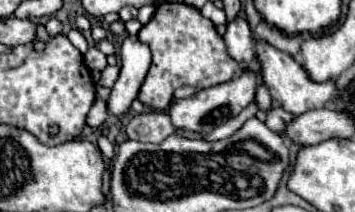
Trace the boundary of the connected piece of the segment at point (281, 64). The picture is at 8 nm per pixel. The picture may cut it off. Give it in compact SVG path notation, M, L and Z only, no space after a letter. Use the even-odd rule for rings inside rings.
M258 42L258 60L260 60L260 66L262 66L262 78L264 78L264 84L268 86L272 98L276 102L280 102L280 106L288 112L292 112L294 116L300 116L308 110L314 110L314 108L324 108L330 98L334 96L334 92L338 90L336 86L336 80L326 80L326 82L314 82L308 72L304 70L302 64L298 64L292 56L268 46L266 42Z

